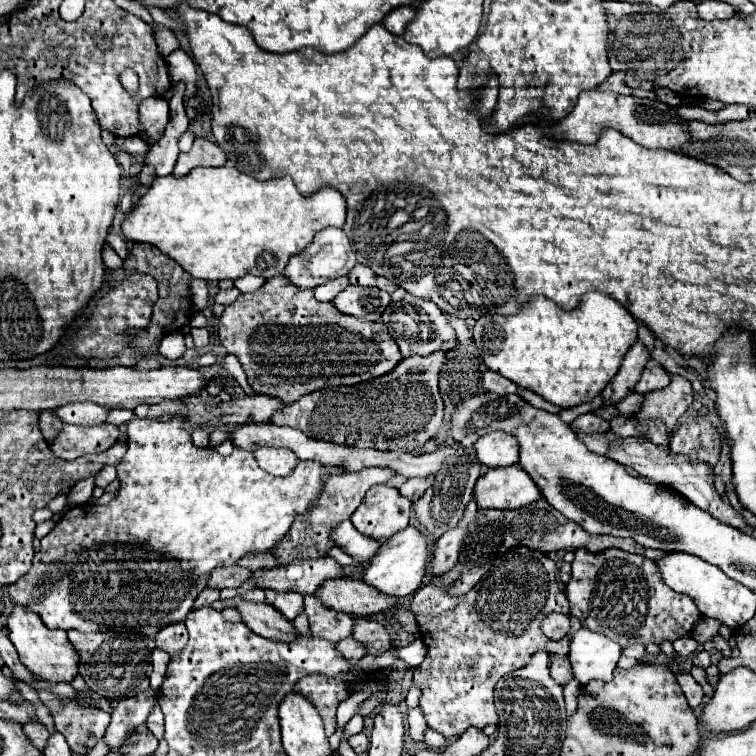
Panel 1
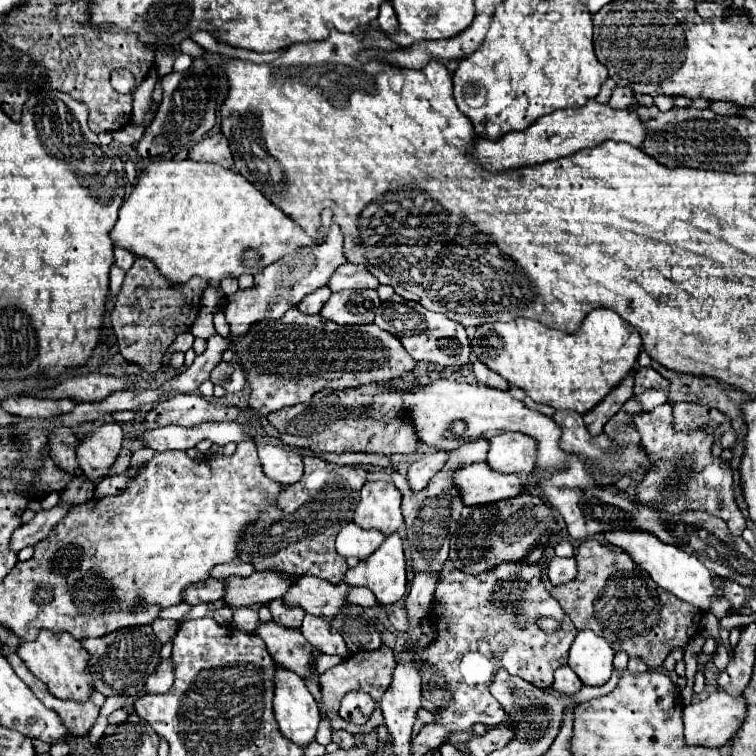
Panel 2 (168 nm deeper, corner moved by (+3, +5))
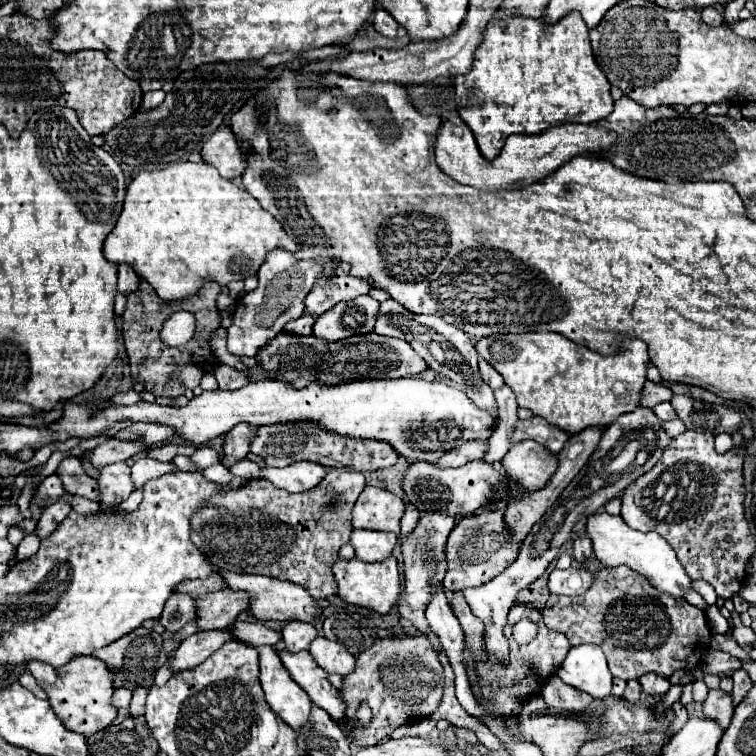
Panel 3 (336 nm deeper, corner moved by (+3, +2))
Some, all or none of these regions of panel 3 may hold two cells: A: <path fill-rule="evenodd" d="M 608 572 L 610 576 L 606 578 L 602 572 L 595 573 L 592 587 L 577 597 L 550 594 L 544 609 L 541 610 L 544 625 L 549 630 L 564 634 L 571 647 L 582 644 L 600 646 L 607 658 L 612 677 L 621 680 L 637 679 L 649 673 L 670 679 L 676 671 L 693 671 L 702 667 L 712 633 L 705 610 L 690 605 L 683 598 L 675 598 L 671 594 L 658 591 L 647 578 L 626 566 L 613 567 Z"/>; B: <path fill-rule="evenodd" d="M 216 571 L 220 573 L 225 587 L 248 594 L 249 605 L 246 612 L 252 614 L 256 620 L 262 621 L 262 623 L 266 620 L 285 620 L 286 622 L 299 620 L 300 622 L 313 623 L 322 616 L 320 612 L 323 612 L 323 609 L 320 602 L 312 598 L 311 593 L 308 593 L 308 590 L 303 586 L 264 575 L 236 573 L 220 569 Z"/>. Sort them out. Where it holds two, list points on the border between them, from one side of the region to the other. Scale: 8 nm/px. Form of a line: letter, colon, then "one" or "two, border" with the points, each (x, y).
A: one
B: one

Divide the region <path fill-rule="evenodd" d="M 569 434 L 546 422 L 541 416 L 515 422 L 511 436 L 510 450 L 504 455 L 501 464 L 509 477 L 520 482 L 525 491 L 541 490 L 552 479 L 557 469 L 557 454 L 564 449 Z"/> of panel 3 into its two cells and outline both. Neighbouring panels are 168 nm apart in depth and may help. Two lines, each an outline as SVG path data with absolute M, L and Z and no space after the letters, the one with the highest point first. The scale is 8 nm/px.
M534 416L529 420L515 422L511 444L517 444L523 440L532 440L545 446L553 454L559 454L569 440L569 434L546 422L541 416Z
M536 441L512 444L501 464L509 477L520 482L525 491L541 490L557 469L557 455Z

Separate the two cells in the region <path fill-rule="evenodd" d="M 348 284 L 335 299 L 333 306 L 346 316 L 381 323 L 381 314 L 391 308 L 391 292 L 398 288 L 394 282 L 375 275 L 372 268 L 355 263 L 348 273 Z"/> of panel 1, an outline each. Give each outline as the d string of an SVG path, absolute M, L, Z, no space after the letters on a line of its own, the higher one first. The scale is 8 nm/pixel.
M355 263L348 273L348 284L355 286L374 287L384 292L391 293L398 288L394 282L379 275L375 275L372 268L363 265L363 263Z
M350 285L341 291L333 306L346 316L381 323L381 314L391 308L390 294L374 287Z

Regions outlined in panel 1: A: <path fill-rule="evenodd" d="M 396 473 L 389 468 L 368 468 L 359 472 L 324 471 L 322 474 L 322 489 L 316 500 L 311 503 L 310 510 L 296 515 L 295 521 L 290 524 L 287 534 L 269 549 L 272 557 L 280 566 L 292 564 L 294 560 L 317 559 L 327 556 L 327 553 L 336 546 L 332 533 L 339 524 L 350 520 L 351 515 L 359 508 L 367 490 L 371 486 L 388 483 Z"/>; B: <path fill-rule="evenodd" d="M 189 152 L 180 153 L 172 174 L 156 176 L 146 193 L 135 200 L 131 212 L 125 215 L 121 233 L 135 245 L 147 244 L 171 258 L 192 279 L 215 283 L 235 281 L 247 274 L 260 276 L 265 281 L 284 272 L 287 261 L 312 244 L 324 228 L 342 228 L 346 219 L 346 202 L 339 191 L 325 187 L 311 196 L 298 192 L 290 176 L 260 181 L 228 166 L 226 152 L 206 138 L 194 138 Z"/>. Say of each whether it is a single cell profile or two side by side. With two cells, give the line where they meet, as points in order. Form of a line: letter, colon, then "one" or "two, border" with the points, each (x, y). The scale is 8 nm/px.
A: one
B: two, border (226, 164), (222, 166), (193, 167), (180, 177), (177, 177), (172, 172)

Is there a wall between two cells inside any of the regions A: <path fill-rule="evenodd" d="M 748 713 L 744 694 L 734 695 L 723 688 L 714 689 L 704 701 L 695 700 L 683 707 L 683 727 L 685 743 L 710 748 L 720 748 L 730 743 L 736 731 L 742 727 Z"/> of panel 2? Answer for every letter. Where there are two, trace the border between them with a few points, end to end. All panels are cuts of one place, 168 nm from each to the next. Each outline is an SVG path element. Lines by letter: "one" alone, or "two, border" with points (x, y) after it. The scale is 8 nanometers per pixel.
A: one

